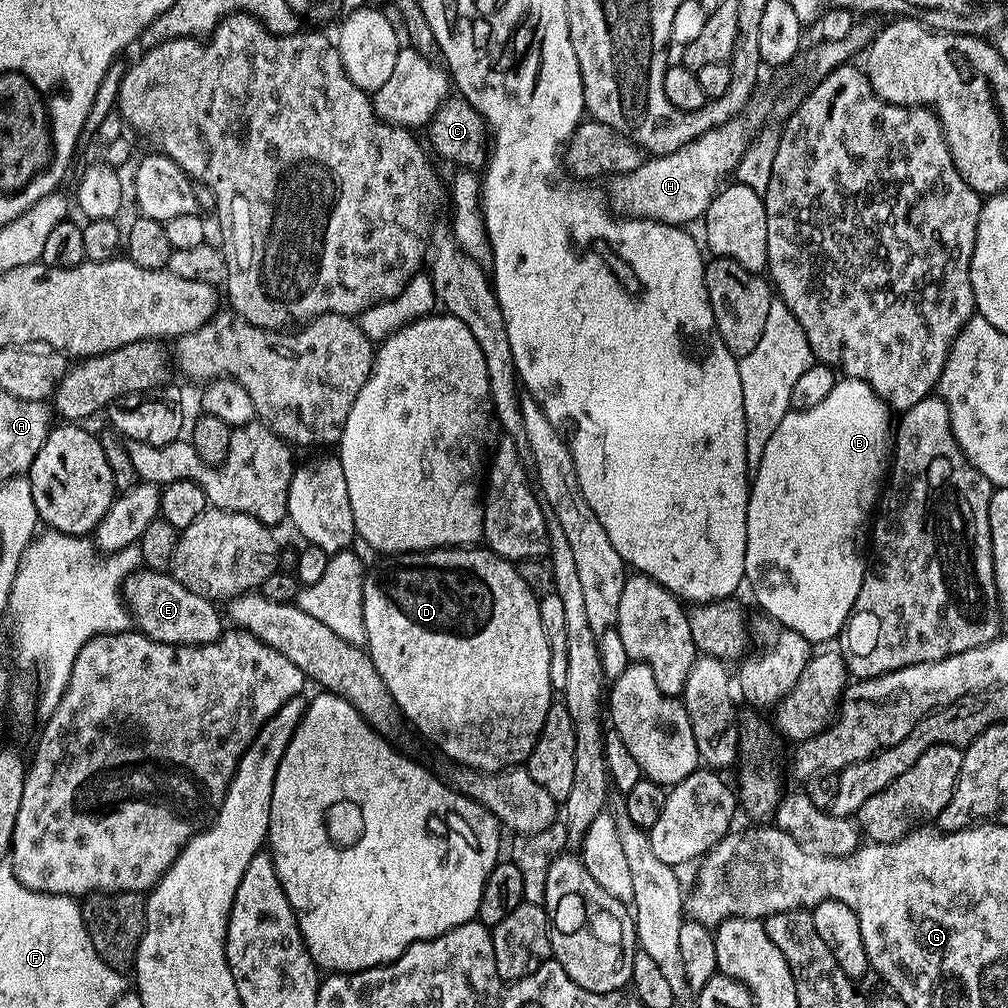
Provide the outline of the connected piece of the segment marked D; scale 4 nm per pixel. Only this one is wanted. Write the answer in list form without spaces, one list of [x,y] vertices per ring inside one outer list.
[[[484,546],[434,548],[426,552],[389,555],[367,569],[362,586],[362,618],[366,622],[367,654],[374,662],[374,670],[378,670],[382,682],[386,682],[386,690],[390,690],[401,717],[407,723],[409,720],[434,747],[441,748],[449,756],[449,761],[483,772],[501,772],[503,768],[514,768],[527,761],[534,750],[534,742],[538,742],[542,722],[546,722],[546,714],[554,703],[554,693],[550,686],[552,651],[546,642],[546,630],[542,630],[539,599],[530,586],[522,582],[513,561],[502,559]]]

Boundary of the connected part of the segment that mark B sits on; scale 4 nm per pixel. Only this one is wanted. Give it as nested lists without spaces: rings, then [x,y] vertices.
[[[837,379],[834,390],[826,394],[818,406],[810,406],[810,410],[789,410],[786,418],[774,430],[770,442],[766,442],[766,450],[762,453],[762,462],[755,465],[754,475],[750,480],[748,493],[748,509],[746,510],[746,562],[744,578],[747,587],[752,587],[760,608],[768,616],[773,616],[780,623],[781,629],[802,634],[813,645],[820,646],[823,640],[832,640],[843,633],[848,615],[852,612],[854,602],[858,598],[858,590],[862,590],[866,571],[866,545],[870,540],[870,517],[877,507],[890,472],[890,457],[894,452],[894,416],[882,397],[874,394],[872,387],[864,380]]]

